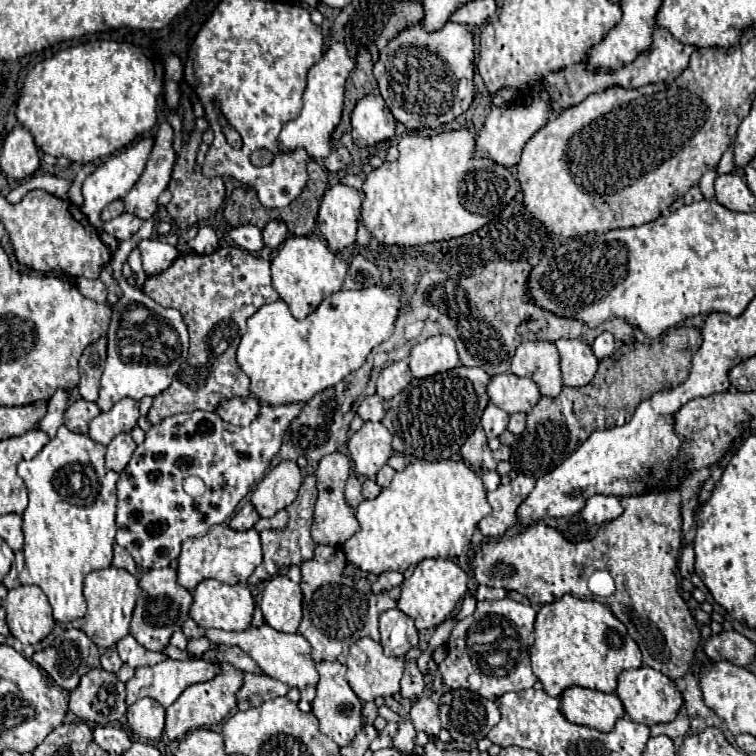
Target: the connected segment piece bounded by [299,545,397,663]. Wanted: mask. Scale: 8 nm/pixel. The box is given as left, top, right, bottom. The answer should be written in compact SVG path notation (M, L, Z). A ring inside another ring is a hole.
M319 545L315 549L315 557L301 563L303 579L303 619L299 625L299 633L311 643L313 661L339 661L345 663L349 647L361 637L371 637L379 641L377 619L383 611L393 609L397 603L389 597L387 591L373 593L371 583L367 579L347 577L343 573L347 565L345 553L341 547Z

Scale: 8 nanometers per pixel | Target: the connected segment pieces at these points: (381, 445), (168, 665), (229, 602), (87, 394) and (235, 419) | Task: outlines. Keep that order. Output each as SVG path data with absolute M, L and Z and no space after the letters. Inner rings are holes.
M365 423L349 439L349 455L355 465L355 473L375 479L375 473L387 463L393 455L391 449L393 435L383 423Z
M189 659L189 661L161 661L153 667L139 667L135 669L135 675L127 681L127 705L133 705L137 699L143 697L151 697L155 701L159 701L163 707L169 707L189 685L201 683L201 681L209 681L217 675L217 665L205 659Z
M215 579L201 581L193 591L193 603L189 609L189 617L203 629L225 629L225 631L245 631L253 619L253 597L251 591L243 585L225 585Z
M99 339L99 341L91 343L79 359L81 381L77 387L85 401L97 401L97 397L99 397L99 387L101 387L99 379L105 369L105 349L107 349L107 341Z
M233 397L233 399L227 399L227 401L221 401L215 409L215 413L231 423L231 425L249 425L257 413L259 413L259 399L257 397Z

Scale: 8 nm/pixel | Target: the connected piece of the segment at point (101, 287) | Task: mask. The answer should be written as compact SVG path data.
M79 277L77 279L77 287L79 287L79 291L85 297L89 297L89 299L93 299L97 303L105 303L107 287L105 287L105 283L101 279L85 279L85 277Z

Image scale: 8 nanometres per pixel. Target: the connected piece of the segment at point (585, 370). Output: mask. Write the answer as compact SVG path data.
M561 339L555 343L561 355L563 385L581 387L587 385L597 371L597 357L591 351L591 345L581 339Z

